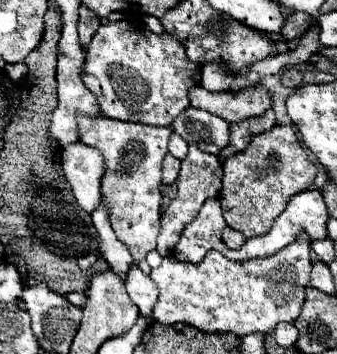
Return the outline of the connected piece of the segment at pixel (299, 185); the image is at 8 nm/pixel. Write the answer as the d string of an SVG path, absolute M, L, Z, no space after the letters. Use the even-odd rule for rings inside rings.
M276 124L270 132L252 138L248 148L228 158L222 168L224 176L218 200L222 204L224 220L246 240L254 236L264 236L272 228L274 218L284 212L288 200L294 194L310 190L316 178L316 166L306 156L294 130L280 124Z

